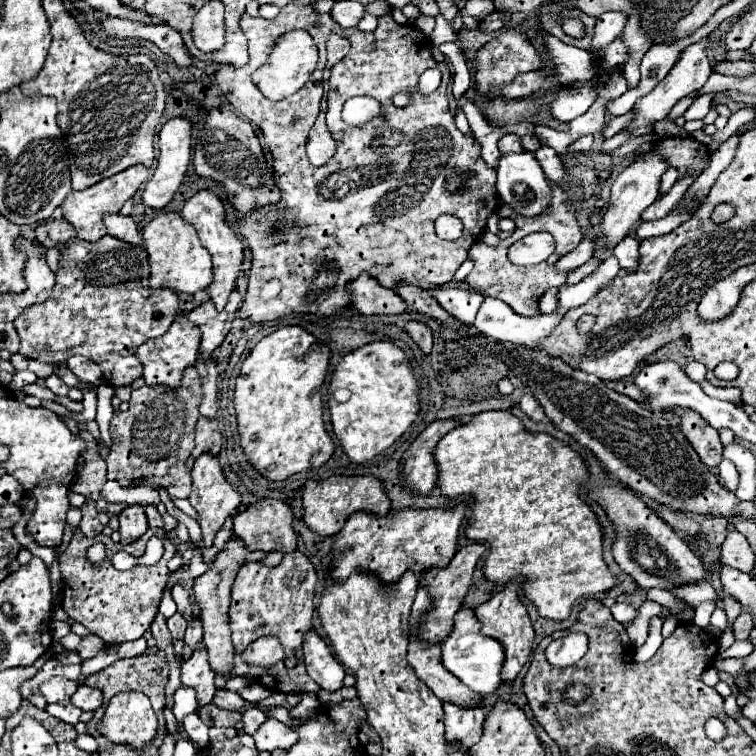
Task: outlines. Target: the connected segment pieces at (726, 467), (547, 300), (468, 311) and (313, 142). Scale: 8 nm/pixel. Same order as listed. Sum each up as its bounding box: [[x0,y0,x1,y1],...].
[[719,458,739,492],[539,288,557,312],[429,288,483,324],[307,112,335,166]]

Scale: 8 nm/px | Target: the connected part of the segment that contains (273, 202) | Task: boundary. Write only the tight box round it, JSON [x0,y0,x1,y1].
[193,108,281,216]

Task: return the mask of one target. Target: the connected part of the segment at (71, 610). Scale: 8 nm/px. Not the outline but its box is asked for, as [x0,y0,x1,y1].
[59,528,175,644]

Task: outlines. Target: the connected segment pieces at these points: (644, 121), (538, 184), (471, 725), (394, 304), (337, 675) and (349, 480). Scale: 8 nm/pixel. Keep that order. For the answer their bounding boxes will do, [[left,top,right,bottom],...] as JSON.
[[627,38,711,136],[497,152,553,218],[443,702,487,748],[347,274,407,314],[303,630,345,692],[303,476,391,536]]

